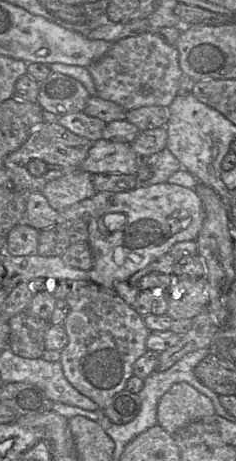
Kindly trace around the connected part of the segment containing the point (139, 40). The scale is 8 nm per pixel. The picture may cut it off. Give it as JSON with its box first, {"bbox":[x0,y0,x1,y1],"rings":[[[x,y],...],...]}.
{"bbox":[88,33,183,111],"rings":[[[142,33],[112,43],[110,49],[88,68],[96,85],[96,94],[102,99],[122,106],[126,111],[144,106],[169,107],[179,94],[183,71],[179,65],[179,52],[175,46],[165,43],[156,33]]]}

